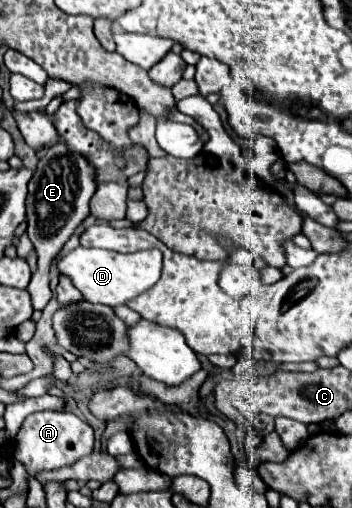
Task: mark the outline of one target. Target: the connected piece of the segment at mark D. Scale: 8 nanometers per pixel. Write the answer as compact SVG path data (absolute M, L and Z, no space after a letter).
M75 248L59 264L59 272L67 274L73 284L81 290L83 298L93 304L107 306L125 306L139 294L147 292L161 276L161 252L159 250L139 250L133 254L121 254L113 250L97 248Z

